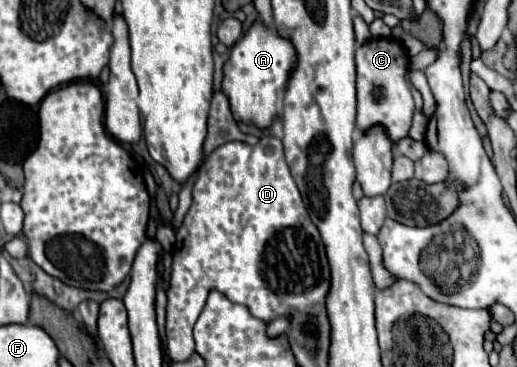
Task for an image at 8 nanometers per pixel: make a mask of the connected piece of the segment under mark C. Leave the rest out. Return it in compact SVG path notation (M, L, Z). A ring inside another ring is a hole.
M392 38L370 40L356 50L356 70L358 70L358 128L366 130L374 124L384 124L388 136L396 142L404 138L412 124L414 100L410 88L404 80L404 72L408 70L408 58L400 42Z

